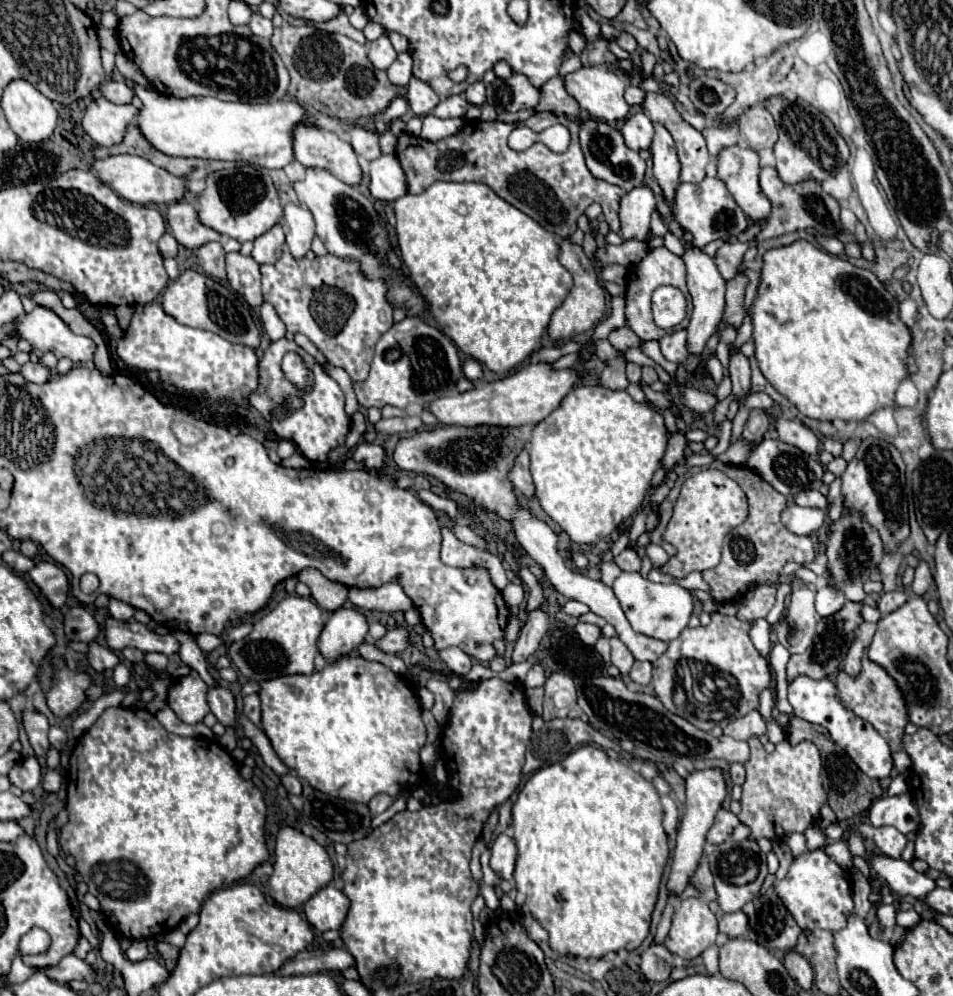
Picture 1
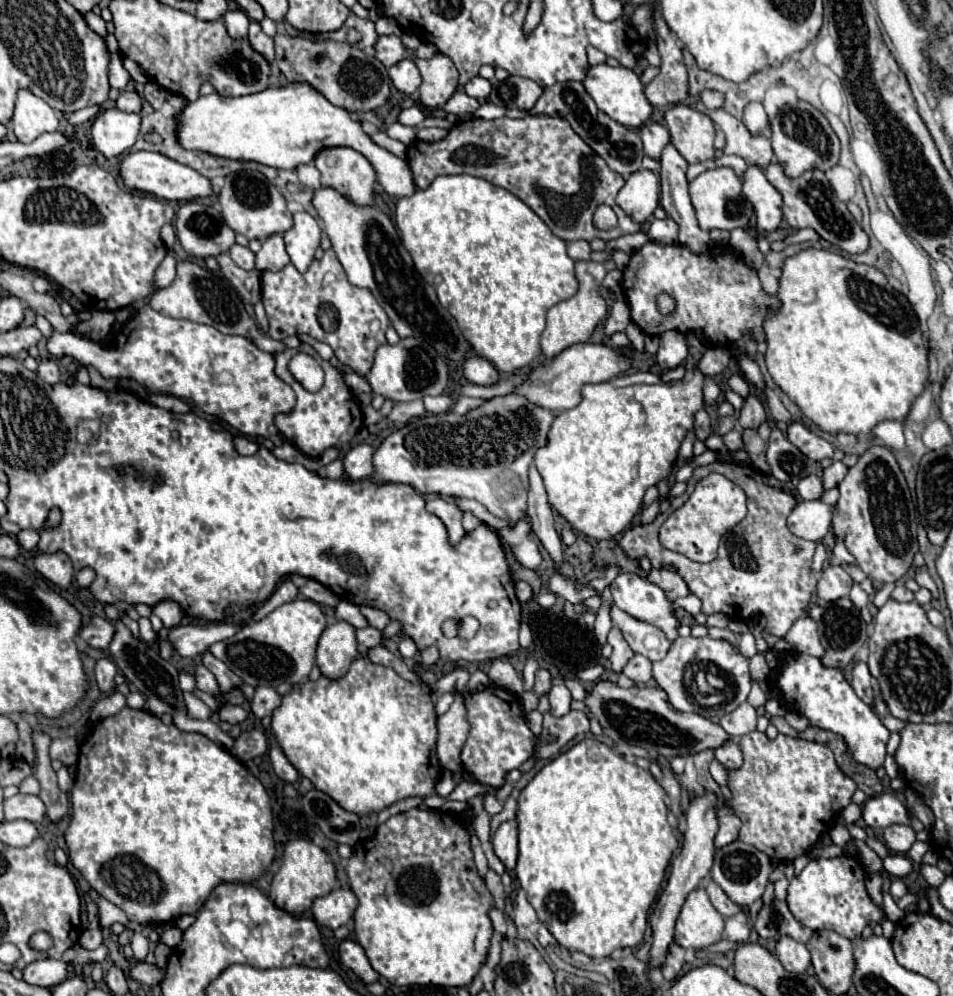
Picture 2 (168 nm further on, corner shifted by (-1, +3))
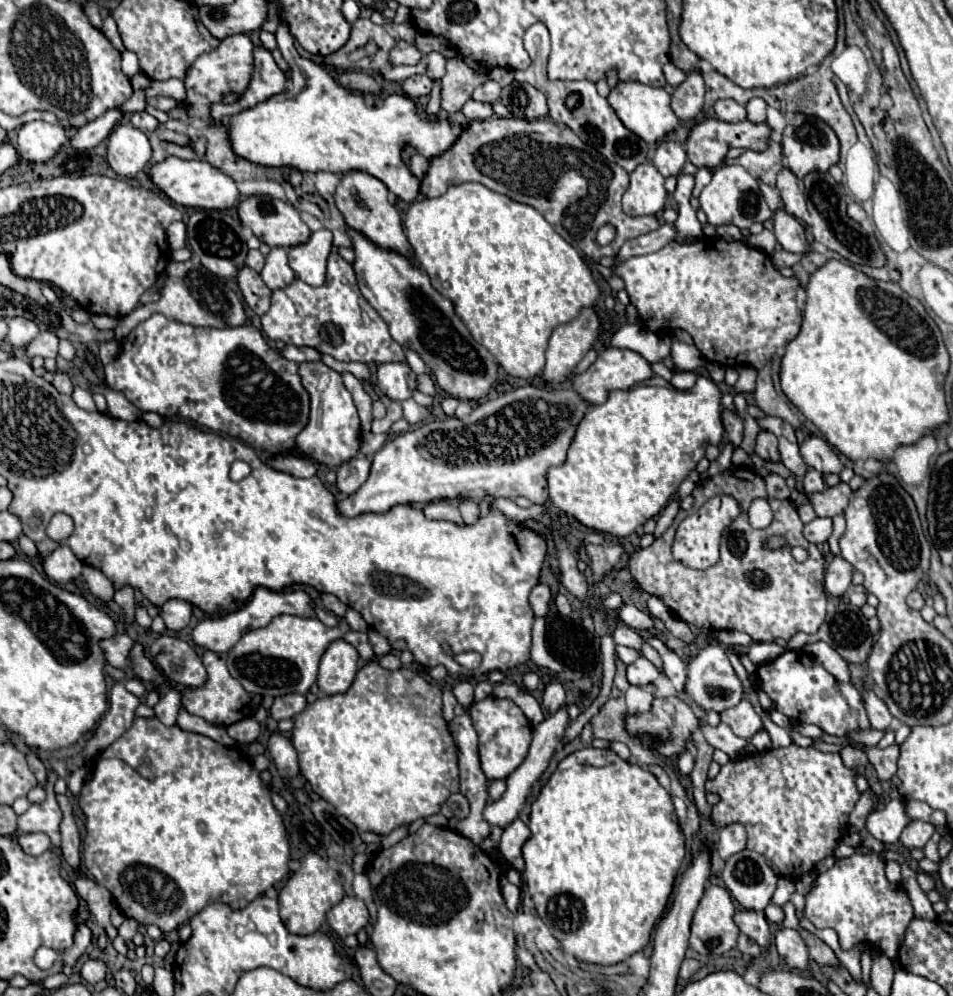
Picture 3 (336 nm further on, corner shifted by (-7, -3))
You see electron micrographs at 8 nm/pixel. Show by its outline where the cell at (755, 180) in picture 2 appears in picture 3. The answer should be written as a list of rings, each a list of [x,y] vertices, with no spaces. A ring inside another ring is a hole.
[[[777,208],[773,212],[773,234],[777,242],[789,252],[803,254],[807,250],[807,236],[803,224],[785,208]]]

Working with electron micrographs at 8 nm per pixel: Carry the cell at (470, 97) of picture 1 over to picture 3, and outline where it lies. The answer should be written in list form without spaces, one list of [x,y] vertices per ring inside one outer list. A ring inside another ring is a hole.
[[[487,80],[483,84],[479,84],[473,92],[473,100],[479,100],[479,102],[489,102],[493,104],[495,100],[499,100],[501,96],[501,86],[495,82],[495,80]]]

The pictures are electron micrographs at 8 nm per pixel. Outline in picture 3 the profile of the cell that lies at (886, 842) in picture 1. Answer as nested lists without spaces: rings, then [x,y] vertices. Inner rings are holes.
[[[913,820],[913,822],[909,822],[907,828],[901,832],[899,842],[901,842],[907,850],[923,848],[923,846],[927,844],[927,840],[931,838],[933,832],[935,832],[935,826],[933,826],[933,824],[927,824],[927,822],[921,822],[921,820]]]

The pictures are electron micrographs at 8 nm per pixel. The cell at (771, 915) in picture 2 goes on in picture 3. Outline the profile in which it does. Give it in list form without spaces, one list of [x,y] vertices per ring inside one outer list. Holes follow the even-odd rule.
[[[799,930],[799,934],[801,934],[801,938],[805,940],[805,944],[807,944],[807,948],[809,948],[809,956],[811,956],[817,964],[831,964],[831,966],[839,964],[839,960],[837,960],[837,956],[833,954],[833,950],[831,950],[821,938],[817,938],[815,934],[811,934],[811,932],[807,932],[807,930]]]

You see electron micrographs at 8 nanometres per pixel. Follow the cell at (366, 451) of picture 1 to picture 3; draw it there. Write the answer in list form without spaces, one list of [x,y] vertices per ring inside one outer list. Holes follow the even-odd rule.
[[[355,456],[353,460],[337,468],[337,488],[343,494],[357,492],[367,480],[369,470],[371,470],[371,460],[367,456]]]

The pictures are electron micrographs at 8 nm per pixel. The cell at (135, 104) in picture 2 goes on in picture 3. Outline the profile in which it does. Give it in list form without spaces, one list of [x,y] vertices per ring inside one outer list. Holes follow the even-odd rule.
[[[143,110],[143,112],[133,112],[133,114],[131,114],[131,124],[133,124],[135,128],[143,130],[143,132],[153,132],[153,130],[159,126],[159,122],[157,122],[151,114],[147,114],[145,110]]]

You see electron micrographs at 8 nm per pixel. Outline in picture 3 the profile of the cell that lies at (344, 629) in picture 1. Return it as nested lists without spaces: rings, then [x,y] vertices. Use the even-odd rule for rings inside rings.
[[[343,638],[333,640],[327,646],[319,664],[319,678],[317,678],[319,690],[325,694],[347,692],[347,688],[355,680],[357,662],[359,654],[349,642],[345,642]]]

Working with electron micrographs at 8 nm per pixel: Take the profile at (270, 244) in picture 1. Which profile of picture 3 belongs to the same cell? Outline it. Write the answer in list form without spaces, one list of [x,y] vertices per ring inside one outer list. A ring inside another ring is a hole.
[[[271,248],[265,268],[261,270],[261,278],[271,290],[285,288],[287,284],[291,284],[295,280],[295,272],[287,264],[285,248]]]

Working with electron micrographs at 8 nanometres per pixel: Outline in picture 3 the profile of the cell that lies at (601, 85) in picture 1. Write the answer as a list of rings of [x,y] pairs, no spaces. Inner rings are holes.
[[[617,82],[617,86],[609,92],[607,102],[619,116],[619,120],[635,132],[645,142],[659,142],[665,134],[669,134],[677,126],[677,116],[669,106],[669,94],[663,88],[651,88],[639,82]]]

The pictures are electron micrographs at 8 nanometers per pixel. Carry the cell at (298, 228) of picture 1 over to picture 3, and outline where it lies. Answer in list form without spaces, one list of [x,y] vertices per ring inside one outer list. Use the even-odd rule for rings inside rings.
[[[321,228],[317,232],[311,232],[309,240],[303,244],[297,244],[287,250],[289,254],[289,266],[301,278],[303,282],[311,286],[319,286],[325,280],[325,266],[327,266],[327,256],[331,252],[331,232]]]

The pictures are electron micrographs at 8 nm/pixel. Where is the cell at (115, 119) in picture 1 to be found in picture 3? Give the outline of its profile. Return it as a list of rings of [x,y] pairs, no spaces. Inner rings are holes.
[[[119,124],[109,134],[107,160],[119,176],[135,176],[145,168],[151,158],[151,146],[139,128],[131,124]]]

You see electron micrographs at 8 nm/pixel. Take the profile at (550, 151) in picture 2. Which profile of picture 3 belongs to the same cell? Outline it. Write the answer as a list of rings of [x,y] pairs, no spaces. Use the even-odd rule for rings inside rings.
[[[493,116],[489,120],[471,122],[449,150],[431,158],[429,170],[421,180],[421,194],[437,198],[451,184],[461,182],[479,182],[499,194],[537,208],[563,240],[591,260],[615,256],[629,238],[659,228],[659,222],[651,222],[653,218],[649,216],[633,218],[621,210],[621,196],[629,186],[629,174],[615,162],[599,156],[595,148],[581,142],[571,128],[549,118],[529,122]],[[607,222],[617,228],[617,238],[609,246],[597,246],[597,228]]]

